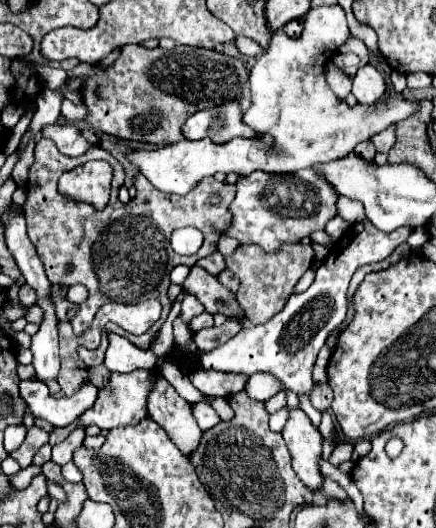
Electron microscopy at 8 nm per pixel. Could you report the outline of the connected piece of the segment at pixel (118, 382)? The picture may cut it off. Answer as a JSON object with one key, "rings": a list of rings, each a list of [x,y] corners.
{"rings":[[[133,370],[129,374],[117,374],[113,372],[109,378],[109,384],[105,388],[99,390],[99,396],[95,400],[95,404],[85,410],[75,424],[69,424],[65,428],[55,428],[49,436],[49,444],[55,446],[59,442],[63,442],[77,426],[99,426],[101,430],[111,430],[111,428],[119,428],[119,426],[135,426],[139,420],[147,418],[147,396],[151,392],[151,382],[149,382],[149,370]]]}

